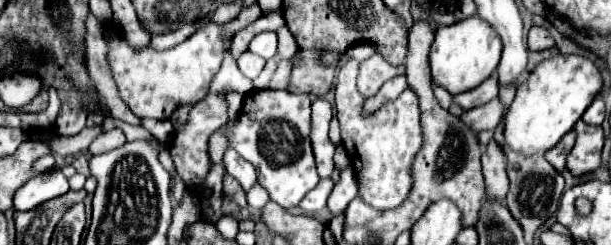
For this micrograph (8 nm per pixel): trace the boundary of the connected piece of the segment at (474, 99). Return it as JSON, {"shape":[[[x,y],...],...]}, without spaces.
{"shape":[[[489,77],[479,87],[471,89],[471,91],[465,91],[465,93],[459,93],[459,95],[453,95],[453,103],[457,103],[463,111],[467,111],[467,109],[489,103],[493,97],[497,97],[497,93],[499,93],[497,81],[493,77]]]}

